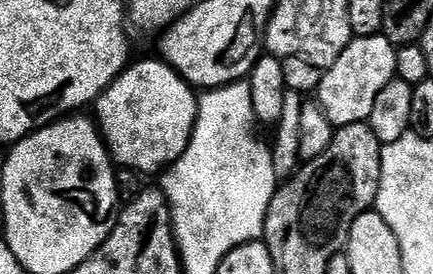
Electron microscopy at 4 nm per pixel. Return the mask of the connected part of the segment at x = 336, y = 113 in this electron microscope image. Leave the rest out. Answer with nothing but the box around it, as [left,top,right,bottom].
[316,34,397,127]

